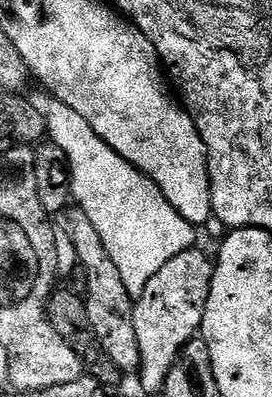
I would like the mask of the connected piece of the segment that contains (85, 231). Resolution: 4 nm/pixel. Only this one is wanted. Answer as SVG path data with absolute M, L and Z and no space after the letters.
M77 206L68 207L65 213L67 219L67 240L75 251L75 260L83 267L83 276L87 279L87 317L92 334L95 335L97 347L110 358L120 373L134 373L139 366L139 347L137 346L137 330L133 326L135 309L133 297L125 290L125 282L121 282L121 274L109 258L109 250L105 250L105 242L101 242L101 234L89 222L89 214Z

